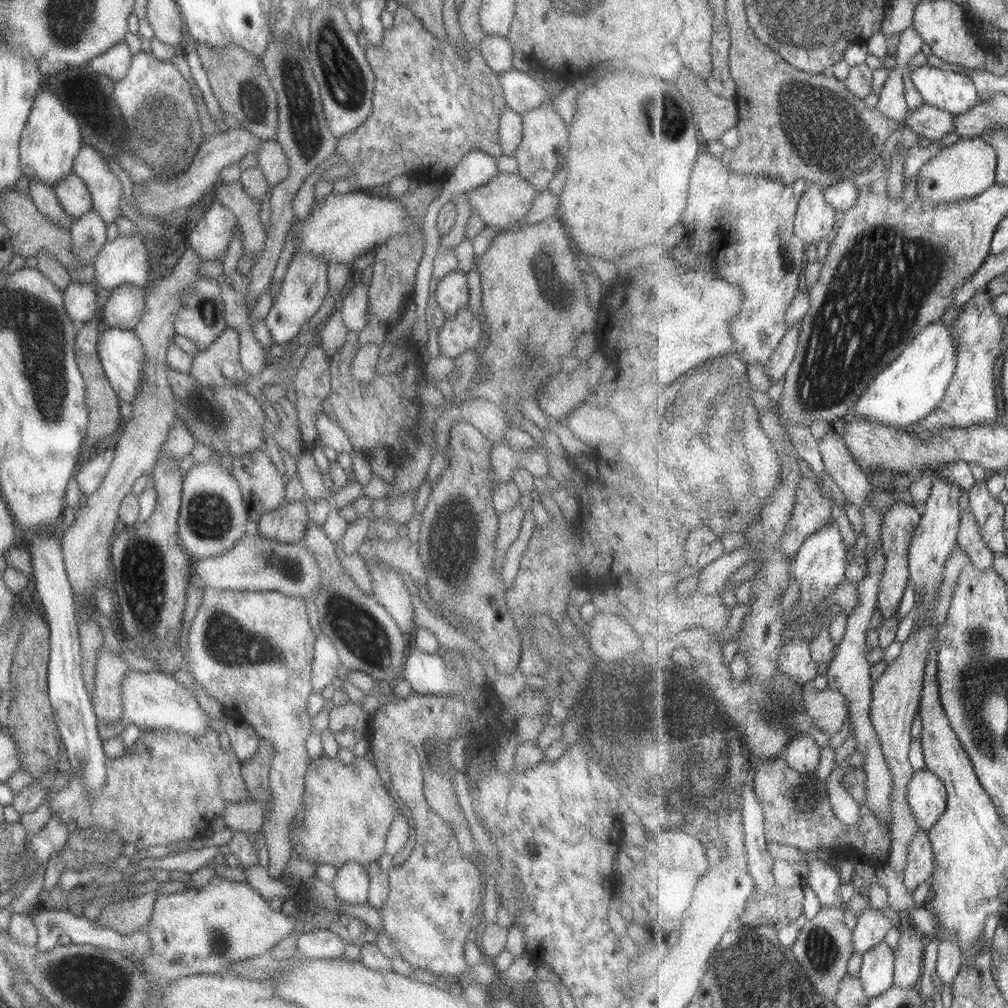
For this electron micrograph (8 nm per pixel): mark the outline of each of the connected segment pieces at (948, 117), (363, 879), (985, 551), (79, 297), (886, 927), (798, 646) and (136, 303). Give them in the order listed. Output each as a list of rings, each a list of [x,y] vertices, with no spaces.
[[[923,102],[919,108],[911,110],[906,124],[917,135],[935,141],[954,131],[954,119],[952,113]]]
[[[347,862],[335,872],[329,883],[335,896],[344,904],[365,905],[369,875],[365,866],[357,862]]]
[[[966,503],[962,507],[962,524],[958,534],[958,544],[968,552],[975,568],[987,570],[994,566],[995,554],[989,550],[987,543],[982,539],[975,513]]]
[[[71,280],[62,290],[62,306],[68,320],[75,324],[95,317],[97,304],[94,285],[87,281]]]
[[[867,908],[857,920],[853,930],[853,944],[861,955],[882,944],[889,930],[895,927],[891,917],[877,909]]]
[[[801,636],[788,639],[779,656],[781,672],[787,672],[796,683],[804,686],[809,686],[820,674],[817,672],[817,662],[811,658],[809,642]]]
[[[125,284],[123,286],[119,286],[117,288],[113,288],[109,290],[109,297],[107,297],[107,300],[103,304],[103,316],[98,318],[103,318],[103,322],[107,324],[110,328],[119,328],[119,329],[127,329],[132,330],[135,325],[137,325],[137,322],[139,321],[139,318],[142,316],[142,309],[144,306],[144,292],[142,289],[137,287],[131,287],[128,284]]]

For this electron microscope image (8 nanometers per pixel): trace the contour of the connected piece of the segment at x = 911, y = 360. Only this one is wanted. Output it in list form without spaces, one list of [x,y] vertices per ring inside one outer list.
[[[941,321],[929,324],[922,332],[906,346],[902,356],[895,363],[885,368],[874,384],[861,399],[856,402],[853,414],[858,420],[874,420],[891,428],[911,428],[920,424],[947,396],[947,390],[957,372],[957,345],[951,333],[951,326]]]

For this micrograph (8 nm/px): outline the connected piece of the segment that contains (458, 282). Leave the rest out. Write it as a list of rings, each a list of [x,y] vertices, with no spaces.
[[[459,270],[449,272],[442,276],[433,291],[436,306],[443,311],[445,319],[449,319],[468,304],[468,288],[466,275]]]

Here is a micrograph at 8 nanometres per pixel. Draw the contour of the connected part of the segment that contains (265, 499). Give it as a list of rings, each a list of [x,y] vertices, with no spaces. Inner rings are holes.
[[[253,451],[241,456],[233,457],[231,460],[230,475],[237,481],[240,495],[242,496],[244,505],[248,510],[248,517],[257,522],[257,519],[269,510],[277,508],[284,498],[284,486],[286,481],[283,475],[271,463],[267,454],[263,451]]]

